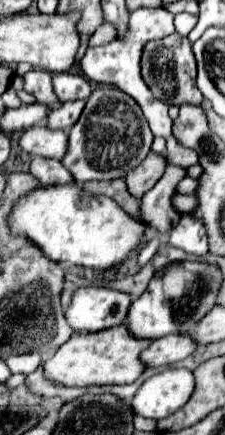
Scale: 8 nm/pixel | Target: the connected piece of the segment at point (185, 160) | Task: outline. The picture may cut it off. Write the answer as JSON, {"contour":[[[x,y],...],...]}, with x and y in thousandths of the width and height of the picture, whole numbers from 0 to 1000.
{"contour":[[[760,313],[742,317],[742,340],[733,340],[733,368],[742,377],[769,377],[769,382],[813,382],[813,386],[840,386],[858,377],[876,377],[884,368],[880,354],[867,349],[840,349],[831,340],[804,340],[804,331],[787,331],[787,322]]]}

